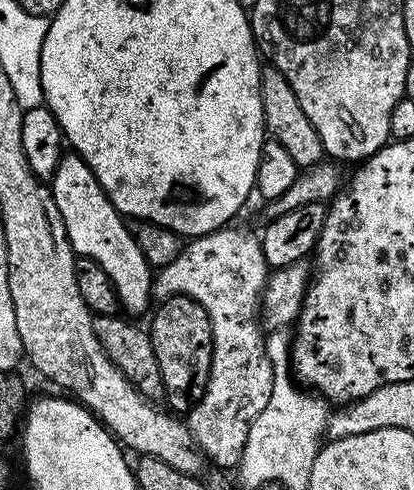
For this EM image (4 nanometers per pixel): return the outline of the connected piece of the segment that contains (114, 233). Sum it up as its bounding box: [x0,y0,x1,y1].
[49,154,153,317]

